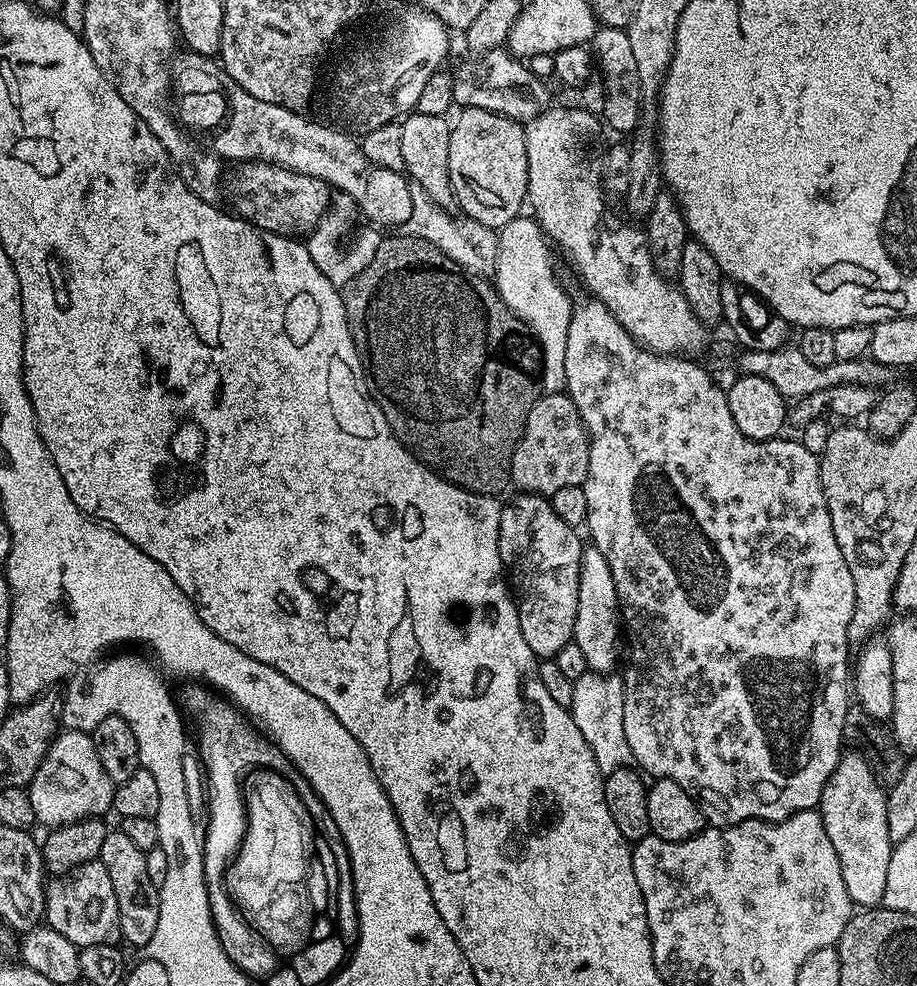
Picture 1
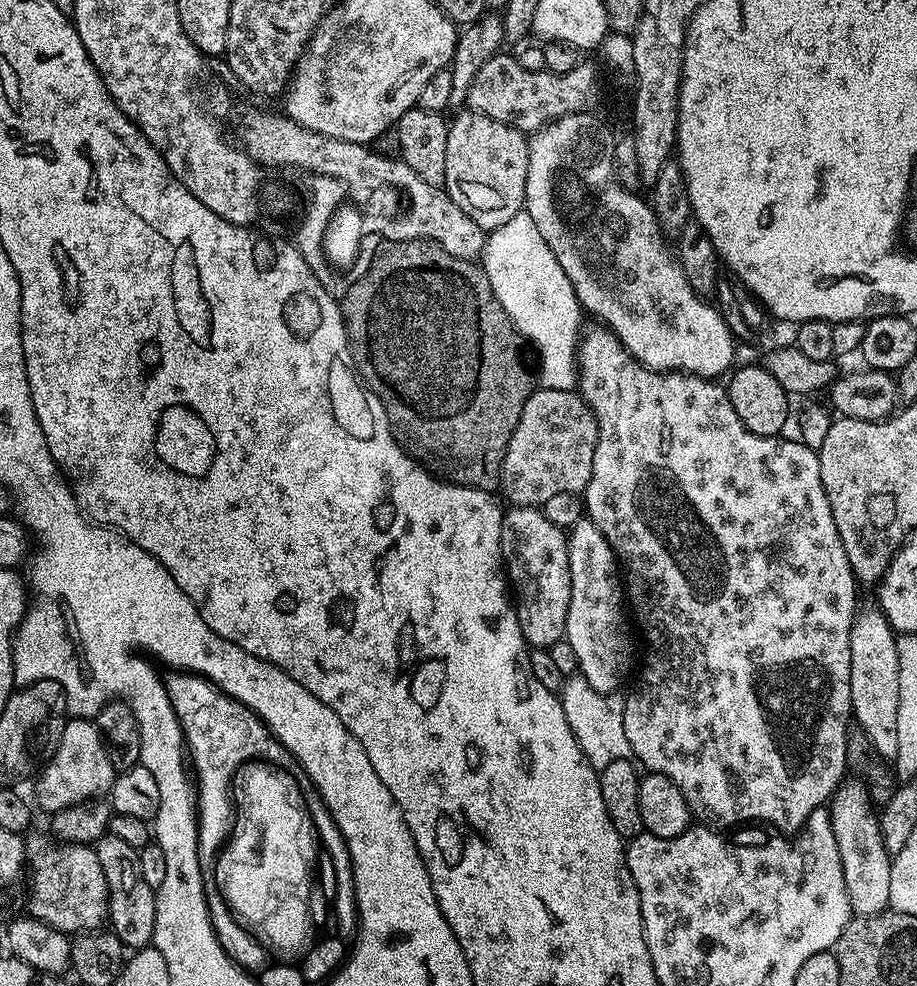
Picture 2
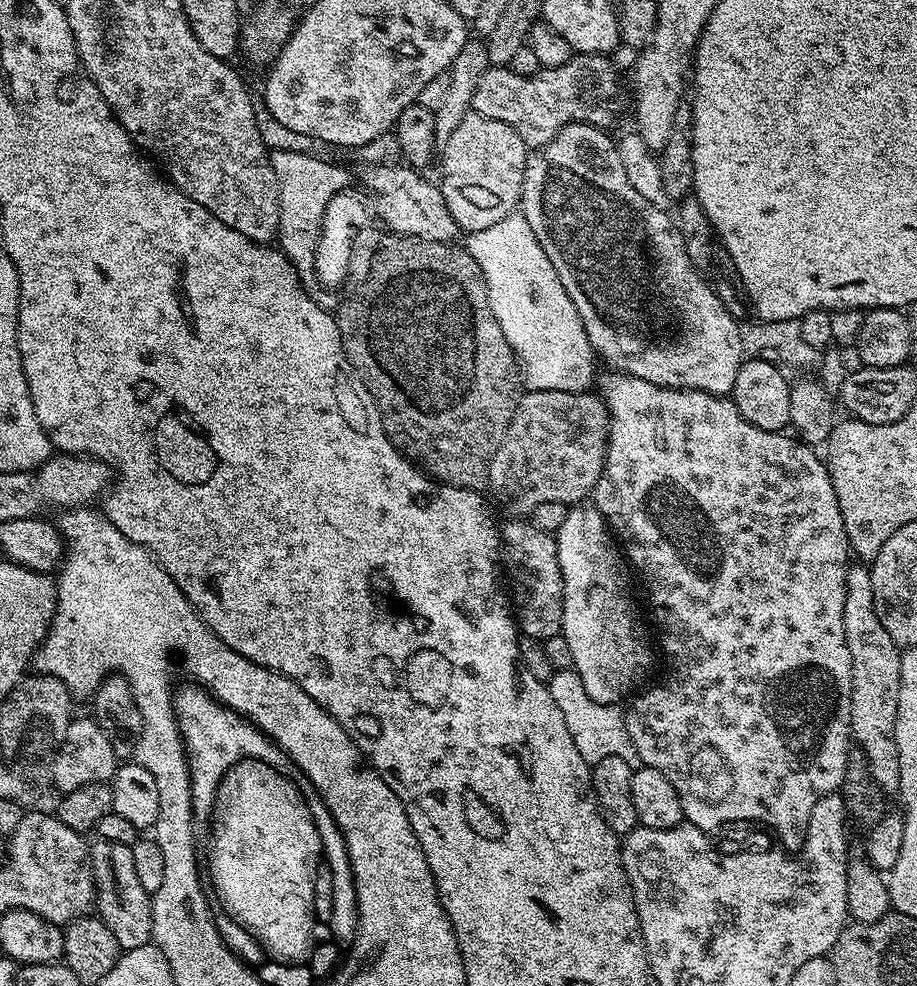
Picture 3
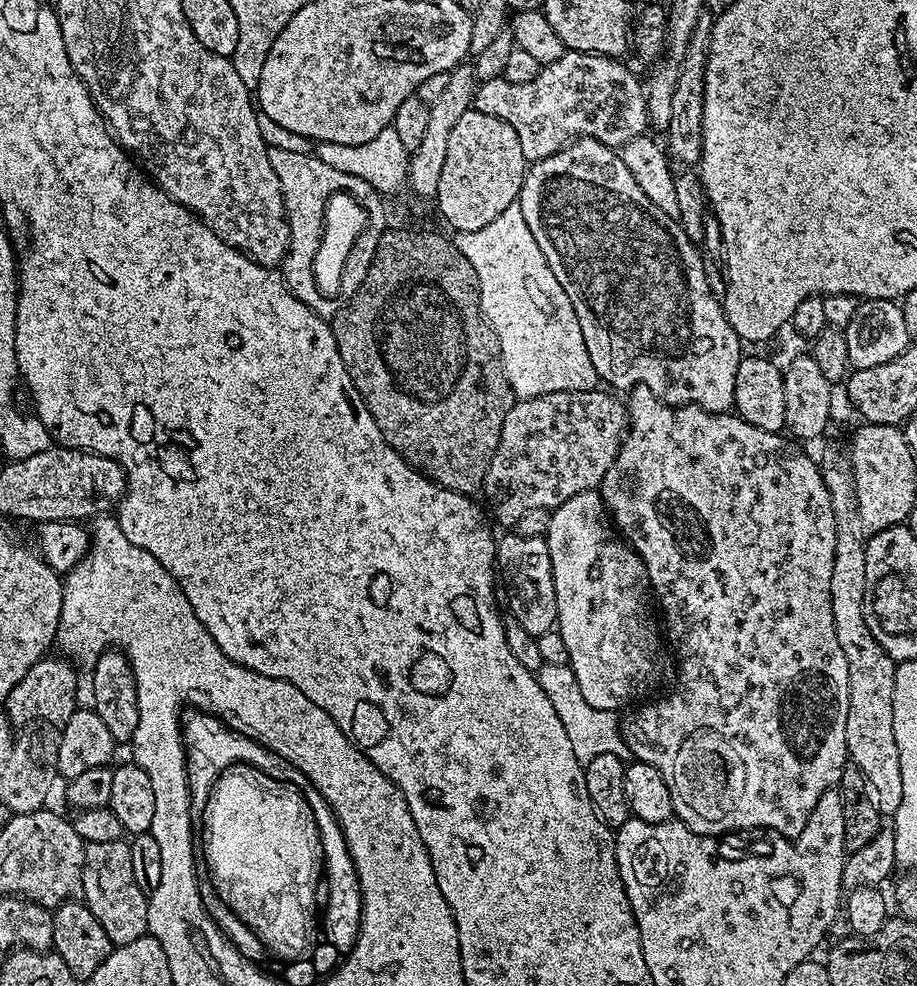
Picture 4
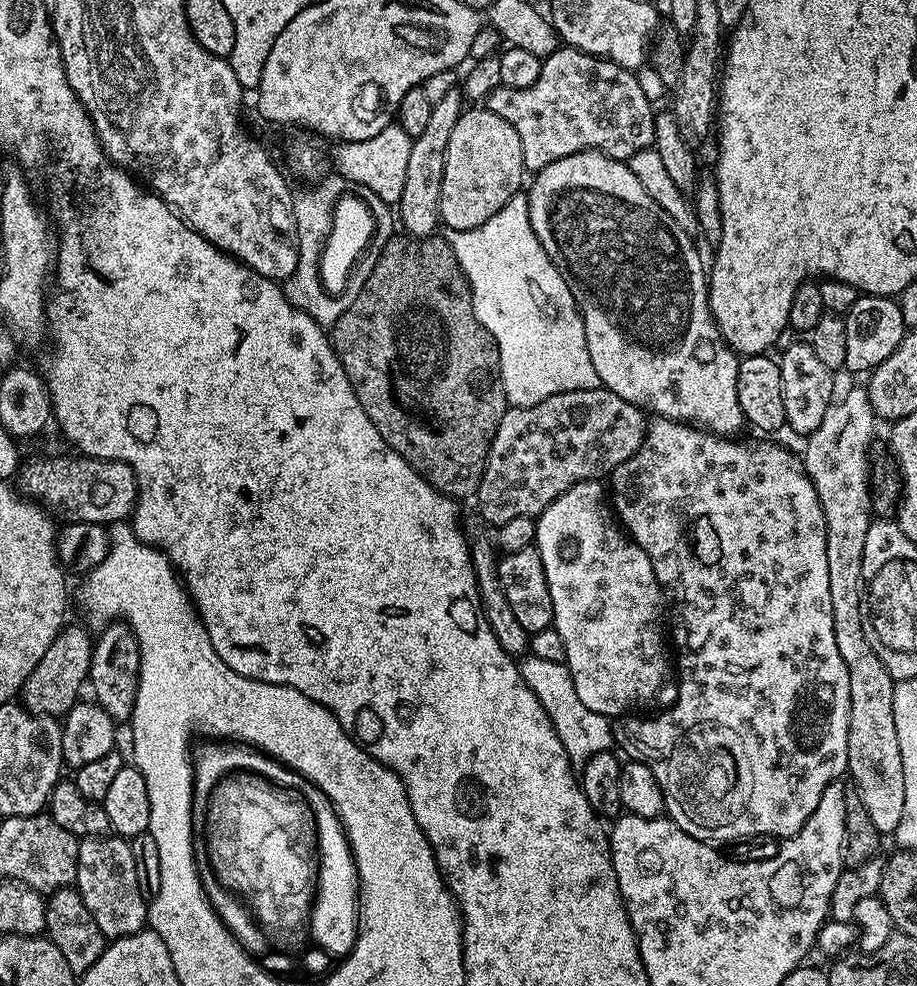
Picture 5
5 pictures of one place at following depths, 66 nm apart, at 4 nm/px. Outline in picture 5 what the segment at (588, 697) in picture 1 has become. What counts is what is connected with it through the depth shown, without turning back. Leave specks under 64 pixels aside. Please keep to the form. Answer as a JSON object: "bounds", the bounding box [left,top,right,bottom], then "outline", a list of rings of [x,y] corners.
{"bounds":[519,654,613,766],"outline":[[[528,654],[519,661],[519,665],[526,686],[530,686],[538,702],[542,702],[542,710],[546,710],[558,738],[562,738],[562,746],[566,746],[566,754],[573,765],[583,766],[594,754],[602,754],[613,747],[613,721],[590,710],[590,706],[584,705],[582,698],[578,698],[578,690],[574,690],[574,678],[567,663],[545,662],[542,658]]]}

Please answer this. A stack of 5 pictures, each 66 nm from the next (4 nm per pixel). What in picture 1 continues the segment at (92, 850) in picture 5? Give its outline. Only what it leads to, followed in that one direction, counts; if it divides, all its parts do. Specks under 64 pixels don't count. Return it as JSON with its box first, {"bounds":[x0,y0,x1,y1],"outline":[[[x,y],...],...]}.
{"bounds":[98,830,160,950],"outline":[[[109,830],[106,842],[102,842],[98,858],[110,873],[110,883],[114,885],[114,895],[118,897],[120,935],[123,943],[133,944],[140,950],[147,949],[150,938],[154,938],[154,930],[158,930],[160,890],[158,885],[150,882],[150,874],[146,870],[146,853],[138,850],[138,846],[134,846],[134,841],[126,838],[124,832]]]}

